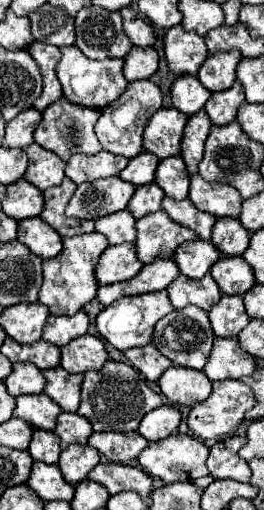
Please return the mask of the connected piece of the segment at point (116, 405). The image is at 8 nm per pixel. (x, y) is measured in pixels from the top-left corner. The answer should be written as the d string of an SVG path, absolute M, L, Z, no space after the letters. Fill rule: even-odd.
M108 360L102 370L90 370L84 374L82 384L82 402L78 408L78 414L90 420L94 432L130 432L138 430L138 424L142 416L146 416L150 410L162 406L162 398L152 392L146 382L140 378L140 374L122 362Z

